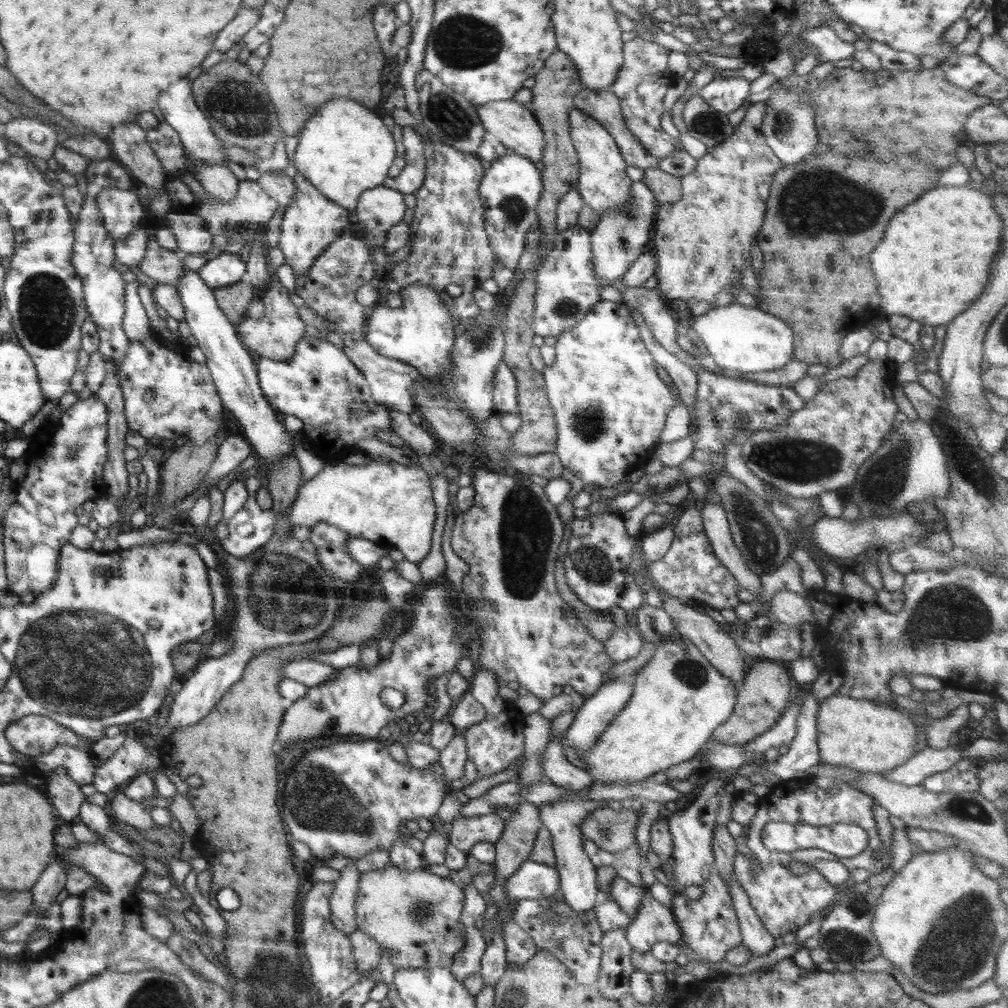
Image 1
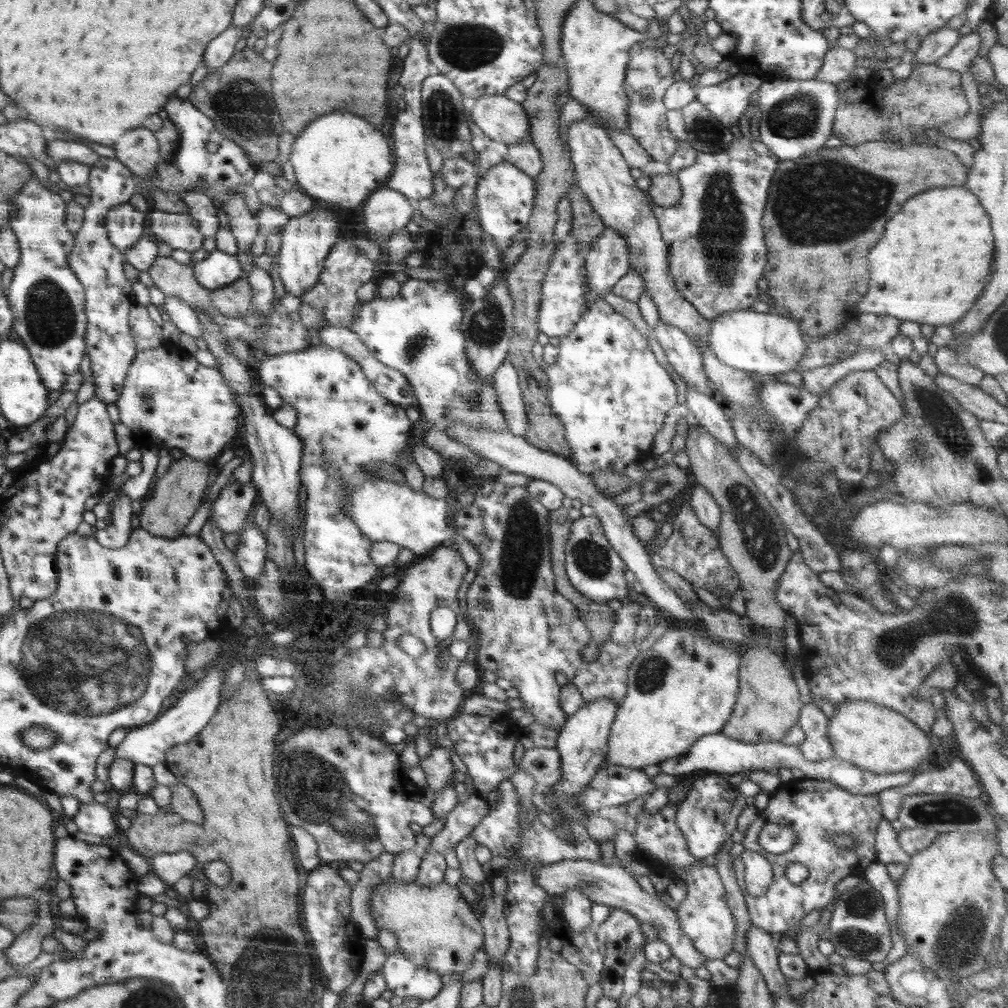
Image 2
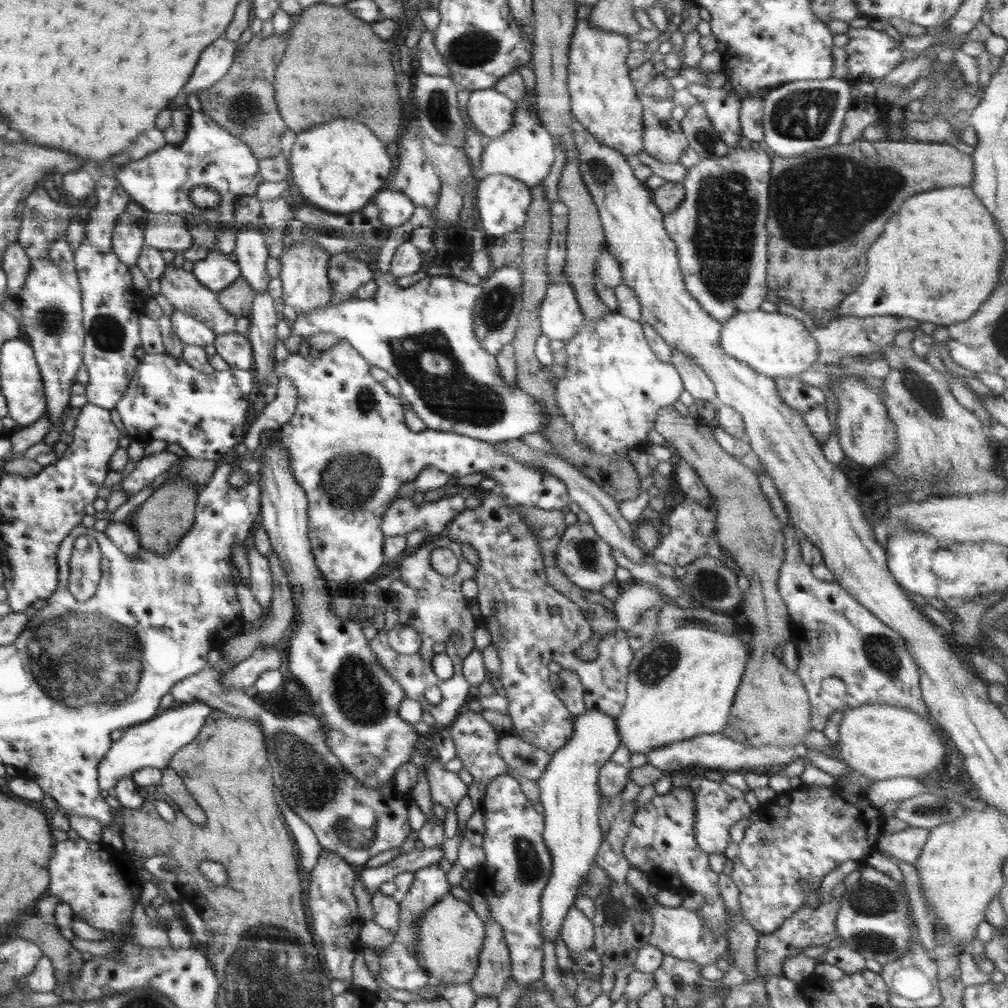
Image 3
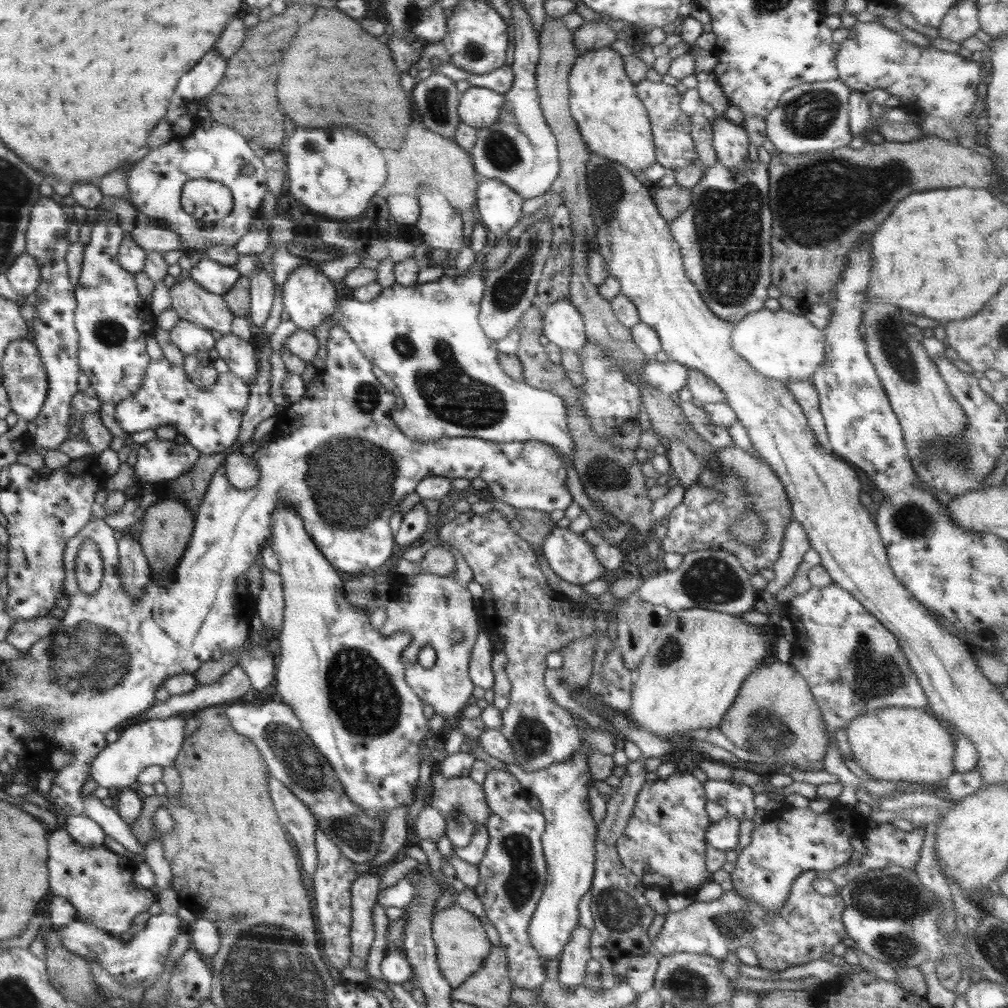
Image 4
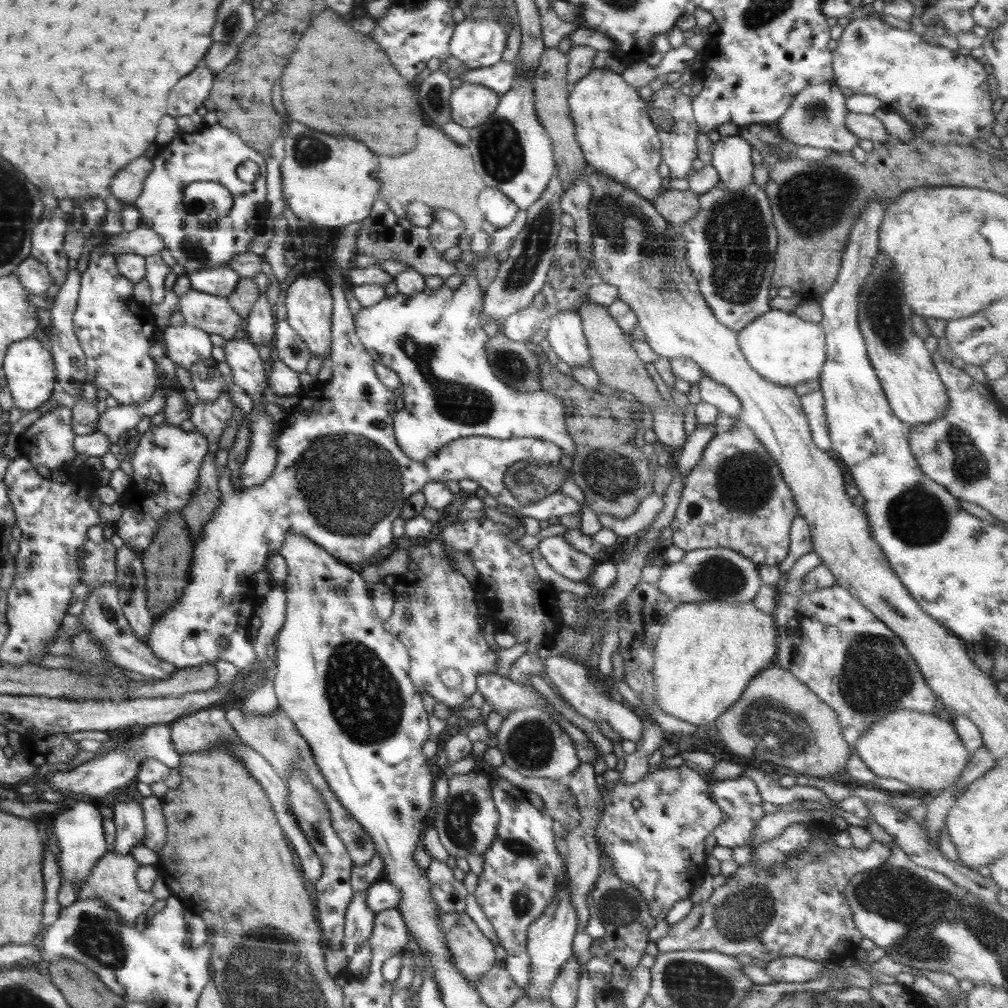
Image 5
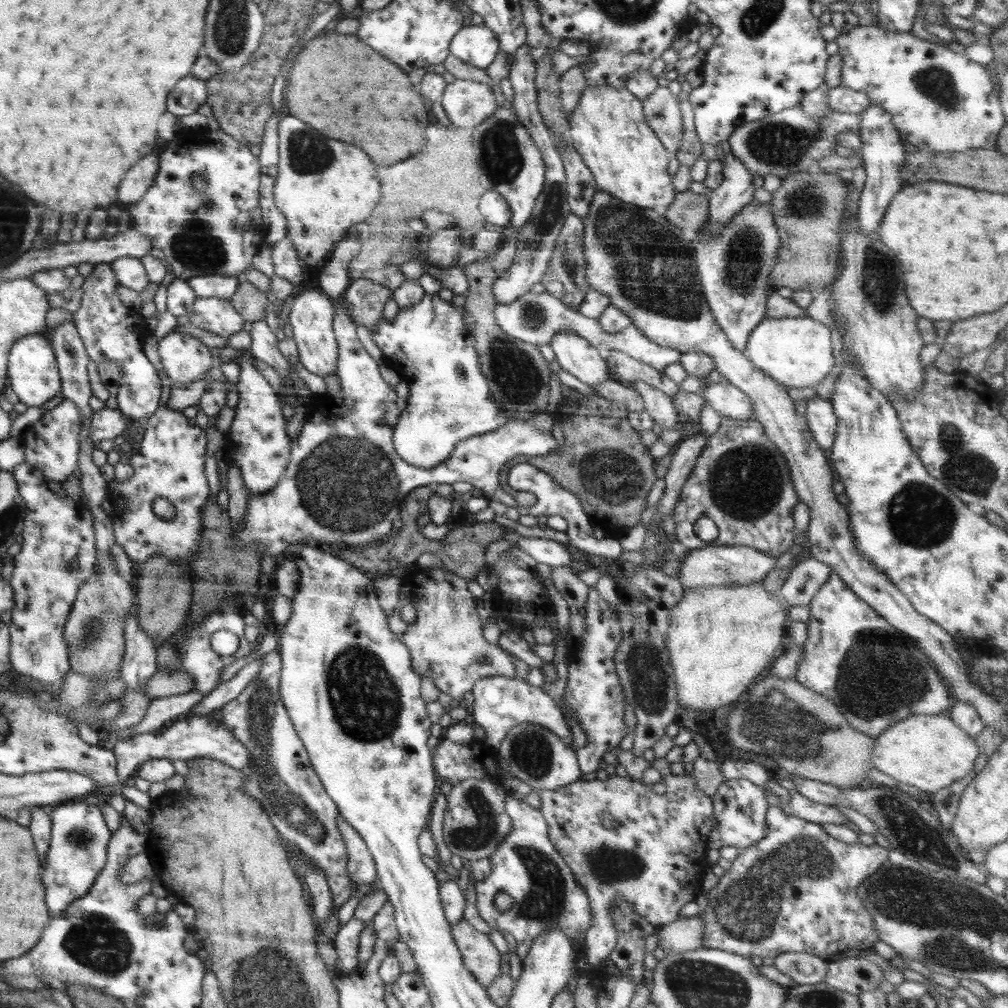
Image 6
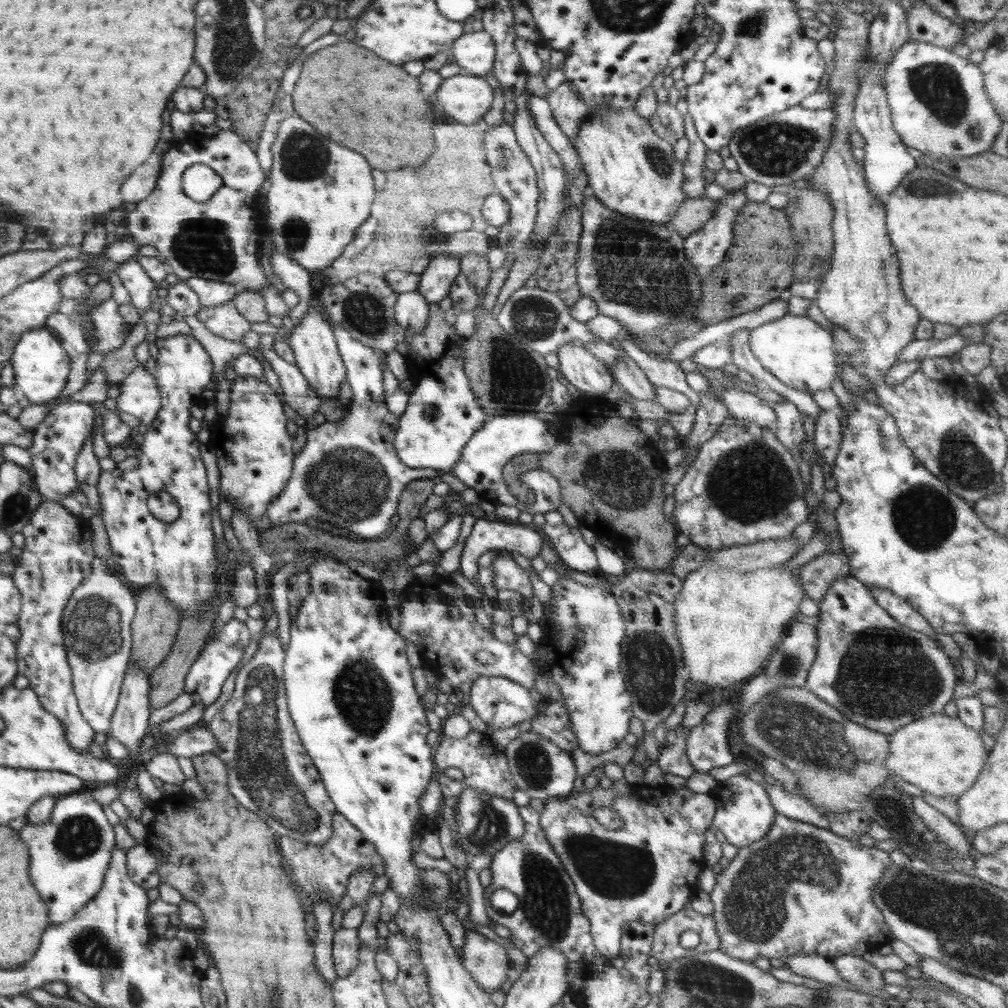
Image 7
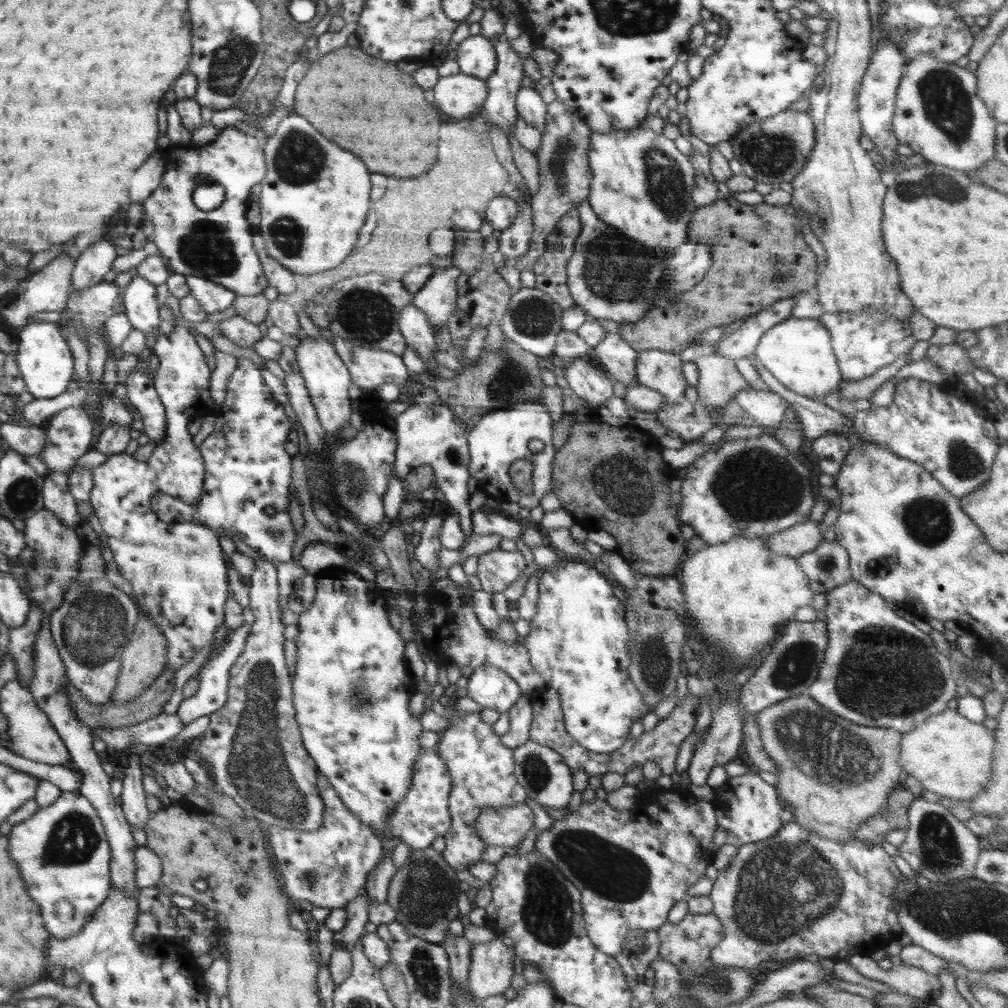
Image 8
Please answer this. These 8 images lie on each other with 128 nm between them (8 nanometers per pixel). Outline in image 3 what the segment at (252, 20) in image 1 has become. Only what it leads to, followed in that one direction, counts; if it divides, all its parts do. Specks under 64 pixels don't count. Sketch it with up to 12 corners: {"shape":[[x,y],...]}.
{"shape":[[225,36],[202,52],[183,88],[197,94],[232,66],[238,43]]}

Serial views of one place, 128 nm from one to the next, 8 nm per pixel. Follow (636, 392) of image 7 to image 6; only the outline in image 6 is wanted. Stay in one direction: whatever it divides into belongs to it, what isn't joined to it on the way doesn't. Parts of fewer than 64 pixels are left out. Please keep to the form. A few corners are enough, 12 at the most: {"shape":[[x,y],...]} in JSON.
{"shape":[[642,381],[639,392],[645,410],[662,429],[674,429],[677,410],[671,398]]}

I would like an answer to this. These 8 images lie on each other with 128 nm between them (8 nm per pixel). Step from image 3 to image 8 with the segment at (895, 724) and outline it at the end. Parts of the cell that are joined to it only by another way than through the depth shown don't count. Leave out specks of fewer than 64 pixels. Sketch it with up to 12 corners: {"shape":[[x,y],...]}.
{"shape":[[949,708],[904,733],[898,764],[933,797],[971,800],[995,734]]}

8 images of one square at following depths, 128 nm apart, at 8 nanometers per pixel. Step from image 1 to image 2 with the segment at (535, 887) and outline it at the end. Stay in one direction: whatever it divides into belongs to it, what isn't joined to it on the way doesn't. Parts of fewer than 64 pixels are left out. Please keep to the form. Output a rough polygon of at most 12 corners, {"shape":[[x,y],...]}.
{"shape":[[562,860],[535,868],[548,897],[581,890],[661,926],[682,965],[708,960],[683,935],[674,909],[642,890],[617,865]]}

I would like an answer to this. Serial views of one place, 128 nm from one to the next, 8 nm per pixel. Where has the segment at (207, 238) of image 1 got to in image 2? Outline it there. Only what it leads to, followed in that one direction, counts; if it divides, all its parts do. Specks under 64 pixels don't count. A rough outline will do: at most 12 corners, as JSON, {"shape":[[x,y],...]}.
{"shape":[[151,211],[158,243],[194,253],[204,235],[192,216]]}

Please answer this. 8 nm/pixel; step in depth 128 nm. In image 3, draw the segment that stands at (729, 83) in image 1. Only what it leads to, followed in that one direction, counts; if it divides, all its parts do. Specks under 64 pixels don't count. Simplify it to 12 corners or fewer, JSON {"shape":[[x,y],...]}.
{"shape":[[689,84],[724,145],[743,137],[738,116],[742,101],[734,88]]}

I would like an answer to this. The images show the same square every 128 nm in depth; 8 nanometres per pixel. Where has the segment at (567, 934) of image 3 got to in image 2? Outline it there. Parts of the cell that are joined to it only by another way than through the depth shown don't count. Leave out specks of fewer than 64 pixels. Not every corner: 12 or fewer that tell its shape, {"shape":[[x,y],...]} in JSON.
{"shape":[[581,890],[563,895],[560,909],[571,932],[592,926],[592,901]]}

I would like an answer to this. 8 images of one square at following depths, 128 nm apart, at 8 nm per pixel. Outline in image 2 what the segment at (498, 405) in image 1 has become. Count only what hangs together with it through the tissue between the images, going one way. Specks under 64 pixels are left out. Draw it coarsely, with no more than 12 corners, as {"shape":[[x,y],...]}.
{"shape":[[508,359],[493,383],[507,429],[526,436],[528,421],[519,375]]}

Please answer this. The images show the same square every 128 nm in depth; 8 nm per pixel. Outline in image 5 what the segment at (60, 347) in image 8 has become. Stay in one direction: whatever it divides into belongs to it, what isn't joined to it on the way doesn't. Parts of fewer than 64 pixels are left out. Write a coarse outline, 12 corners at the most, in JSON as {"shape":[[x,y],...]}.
{"shape":[[32,336],[10,345],[1,368],[16,408],[36,410],[57,377]]}

